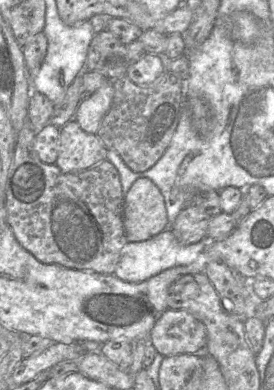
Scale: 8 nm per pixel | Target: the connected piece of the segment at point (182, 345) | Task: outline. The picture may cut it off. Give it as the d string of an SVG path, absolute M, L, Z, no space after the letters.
M167 309L154 324L149 341L163 356L202 355L205 352L205 325L188 311Z

